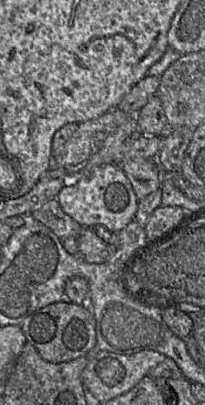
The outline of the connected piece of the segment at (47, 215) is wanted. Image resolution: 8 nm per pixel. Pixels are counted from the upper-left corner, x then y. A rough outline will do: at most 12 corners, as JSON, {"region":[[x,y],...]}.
{"region":[[56,198],[29,217],[59,238],[78,237],[83,229]]}

